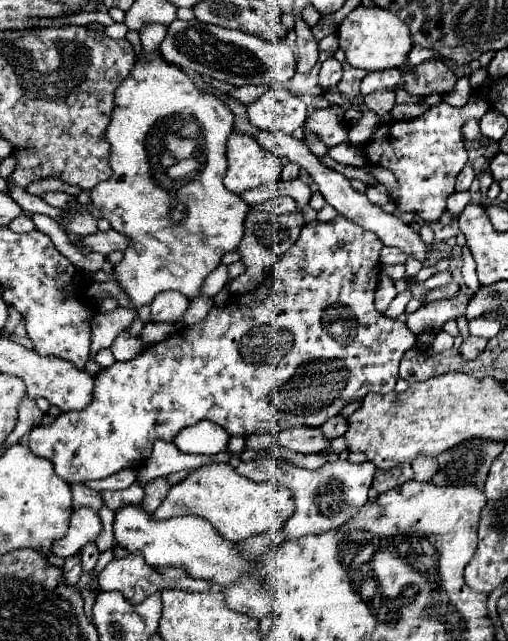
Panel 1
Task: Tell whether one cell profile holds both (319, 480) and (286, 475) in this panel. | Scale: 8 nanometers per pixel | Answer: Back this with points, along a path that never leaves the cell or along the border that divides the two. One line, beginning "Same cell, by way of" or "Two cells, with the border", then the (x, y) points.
Same cell, by way of (294, 484)

